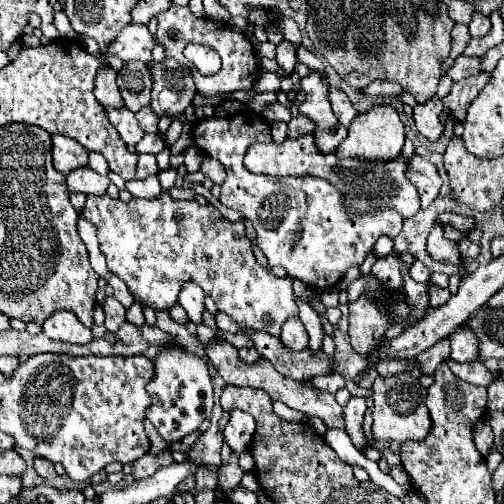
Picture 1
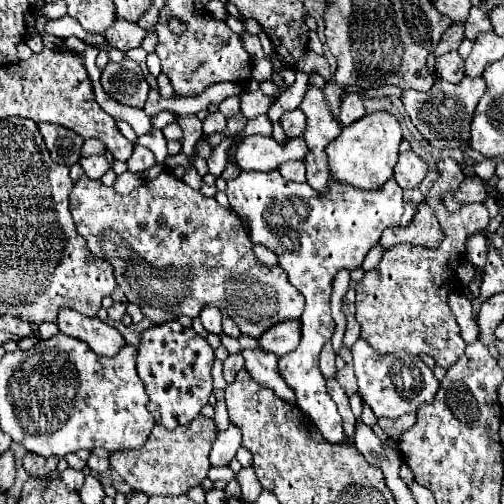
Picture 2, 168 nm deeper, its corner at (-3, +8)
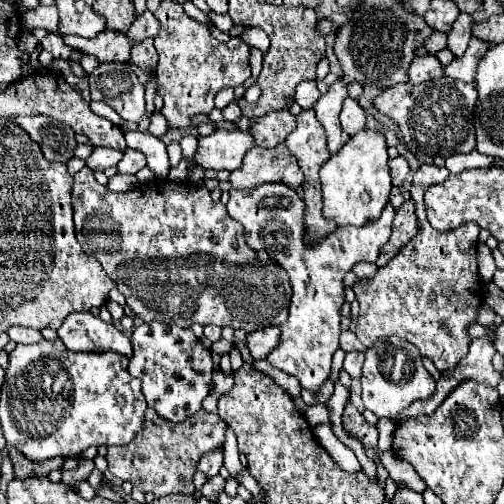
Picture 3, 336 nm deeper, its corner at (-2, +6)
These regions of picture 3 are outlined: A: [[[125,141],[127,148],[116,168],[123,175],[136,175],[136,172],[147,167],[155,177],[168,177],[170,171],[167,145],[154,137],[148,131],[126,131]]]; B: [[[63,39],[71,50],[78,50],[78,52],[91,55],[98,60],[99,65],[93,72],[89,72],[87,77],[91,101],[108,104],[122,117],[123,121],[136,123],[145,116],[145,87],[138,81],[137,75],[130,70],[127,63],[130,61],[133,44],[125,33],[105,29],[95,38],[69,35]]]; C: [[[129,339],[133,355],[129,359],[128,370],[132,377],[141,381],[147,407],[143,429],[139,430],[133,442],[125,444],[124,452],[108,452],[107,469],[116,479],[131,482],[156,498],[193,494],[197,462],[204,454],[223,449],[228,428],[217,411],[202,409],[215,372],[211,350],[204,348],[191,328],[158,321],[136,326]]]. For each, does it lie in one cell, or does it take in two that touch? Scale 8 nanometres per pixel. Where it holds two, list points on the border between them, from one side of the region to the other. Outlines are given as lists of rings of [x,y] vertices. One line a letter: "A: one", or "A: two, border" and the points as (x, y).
A: two, border (127, 147), (137, 149), (143, 155), (146, 166)
B: two, border (99, 63), (114, 61), (126, 63)
C: two, border (147, 406), (151, 406), (161, 417), (171, 421), (182, 420), (201, 409)

